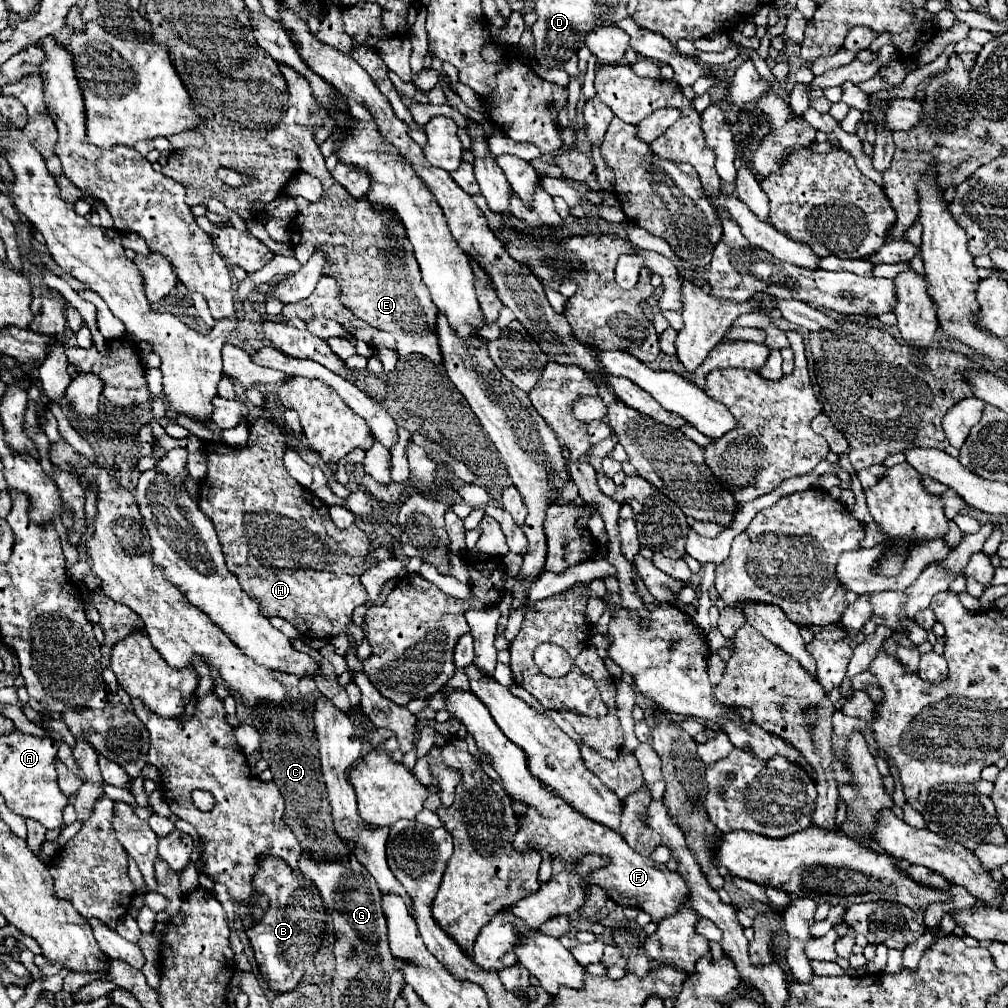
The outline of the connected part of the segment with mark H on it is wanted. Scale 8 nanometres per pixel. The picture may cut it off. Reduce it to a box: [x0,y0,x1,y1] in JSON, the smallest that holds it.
[198,419,370,639]

